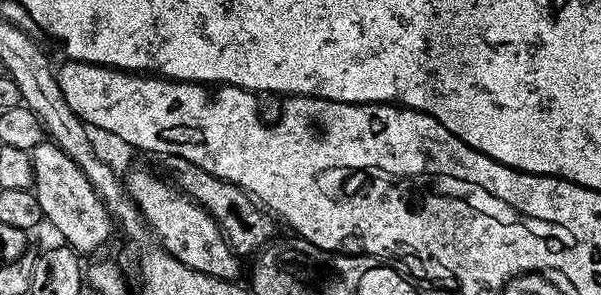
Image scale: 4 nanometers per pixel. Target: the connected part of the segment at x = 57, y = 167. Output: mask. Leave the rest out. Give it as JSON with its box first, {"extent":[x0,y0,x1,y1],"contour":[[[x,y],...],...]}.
{"extent":[30,141,112,256],"contour":[[[49,141],[36,145],[30,152],[30,160],[34,170],[32,190],[39,199],[43,220],[47,224],[50,222],[62,234],[61,242],[79,256],[98,253],[93,251],[100,250],[110,239],[112,216],[96,193],[92,181],[88,181],[84,169],[80,169],[80,165],[76,165],[76,161],[72,161],[64,149]]]}

